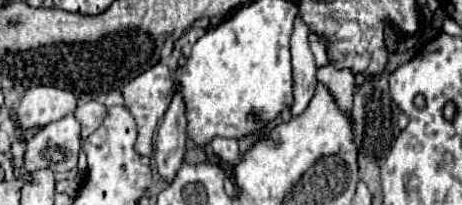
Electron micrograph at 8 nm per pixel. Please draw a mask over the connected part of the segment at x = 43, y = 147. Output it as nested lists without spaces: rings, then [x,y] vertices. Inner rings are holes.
[[[66,115],[28,139],[26,169],[36,171],[40,167],[54,167],[58,161],[74,161],[76,167],[80,147],[80,123],[74,115]]]

